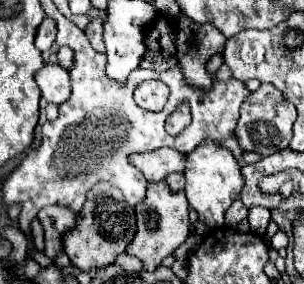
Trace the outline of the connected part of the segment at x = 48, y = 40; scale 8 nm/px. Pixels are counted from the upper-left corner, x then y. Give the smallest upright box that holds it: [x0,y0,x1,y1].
[36,20,56,52]

